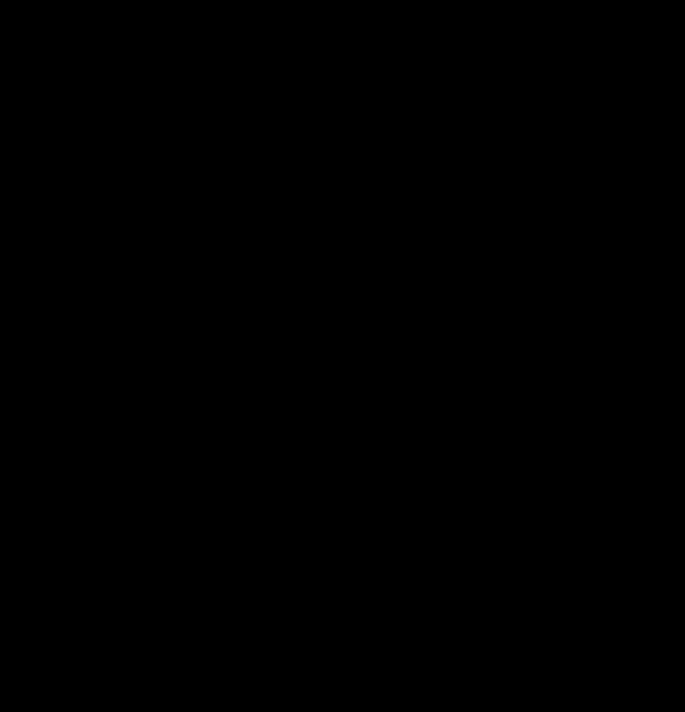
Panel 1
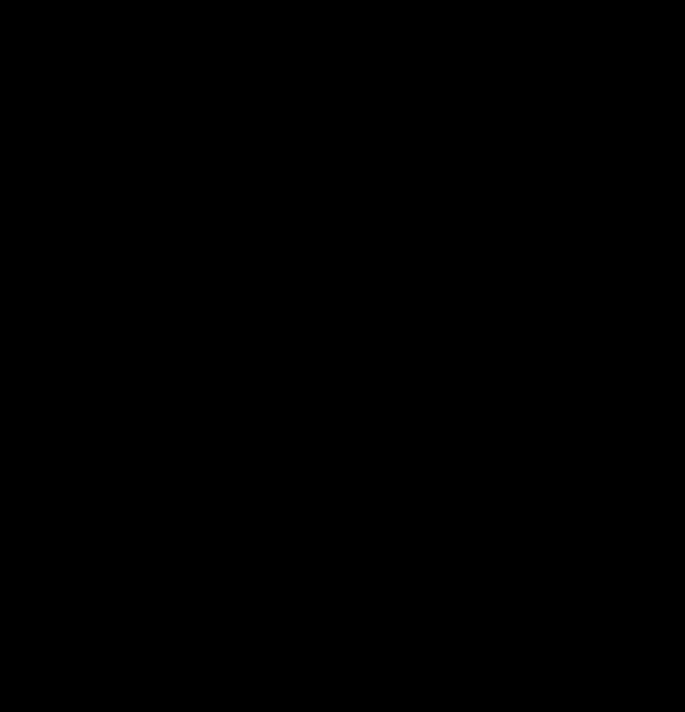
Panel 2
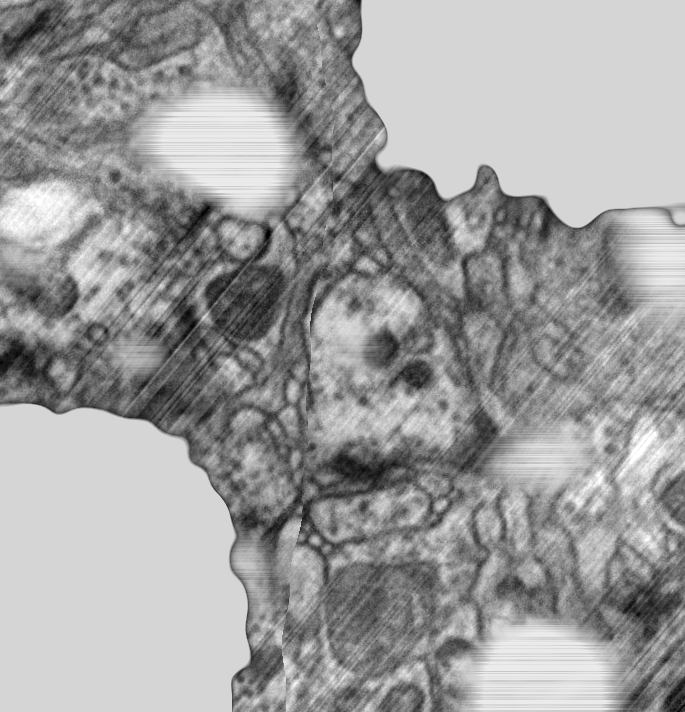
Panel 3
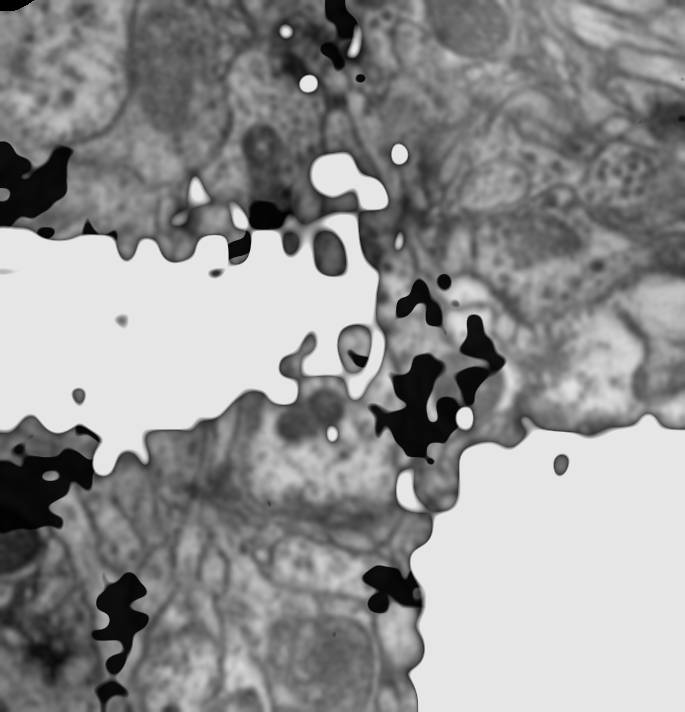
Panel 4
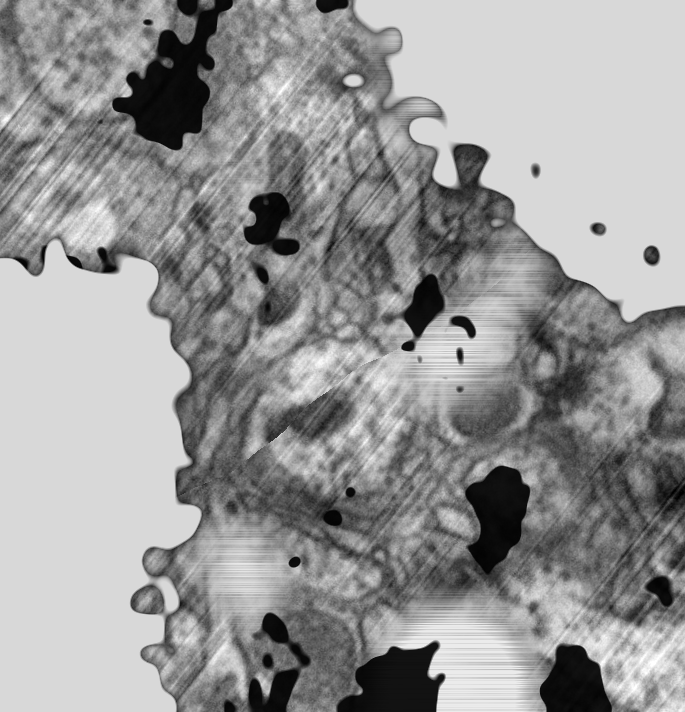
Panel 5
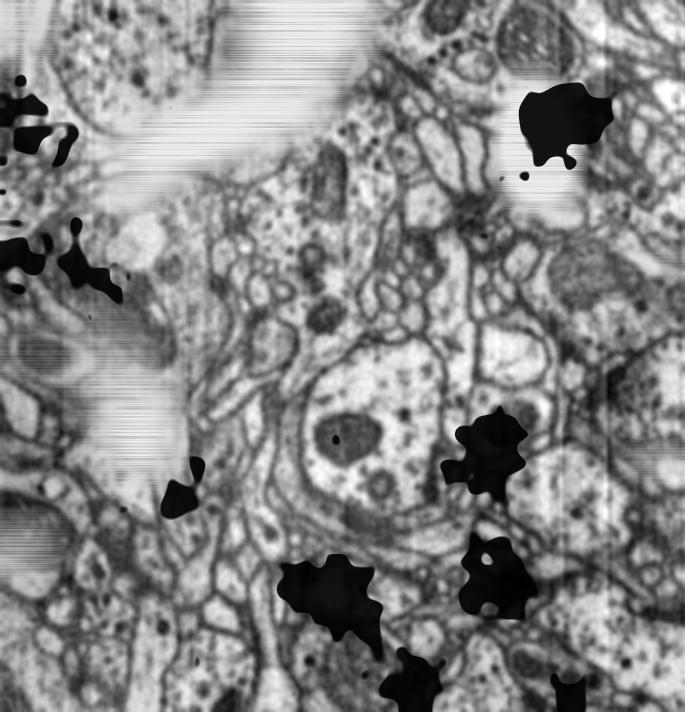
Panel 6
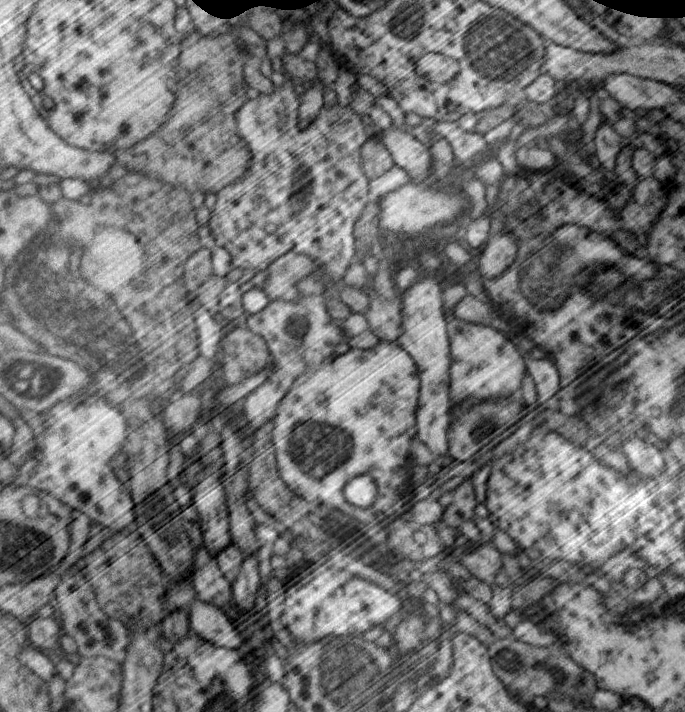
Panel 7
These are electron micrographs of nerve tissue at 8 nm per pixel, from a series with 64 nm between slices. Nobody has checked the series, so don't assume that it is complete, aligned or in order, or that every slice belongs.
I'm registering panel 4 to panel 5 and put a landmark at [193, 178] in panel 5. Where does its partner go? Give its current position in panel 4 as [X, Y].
[172, 184]

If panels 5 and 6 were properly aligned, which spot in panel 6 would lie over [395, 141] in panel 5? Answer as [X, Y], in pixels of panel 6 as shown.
[437, 143]

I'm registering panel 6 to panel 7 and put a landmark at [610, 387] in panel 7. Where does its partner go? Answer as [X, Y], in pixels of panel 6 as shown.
[632, 389]

